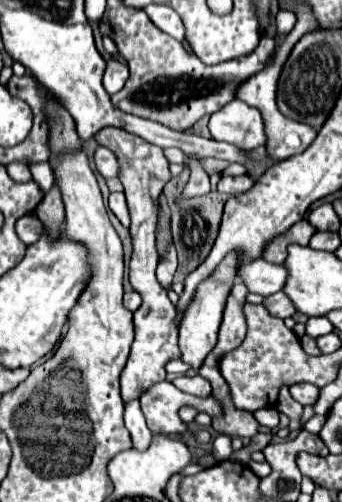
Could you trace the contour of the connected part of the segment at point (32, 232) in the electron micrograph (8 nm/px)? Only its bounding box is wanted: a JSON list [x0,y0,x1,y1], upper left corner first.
[17,213,43,245]

